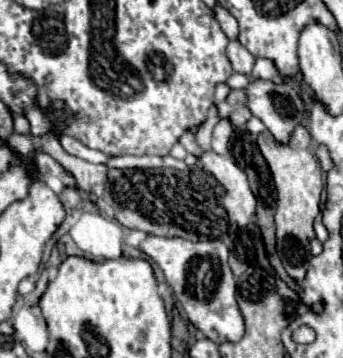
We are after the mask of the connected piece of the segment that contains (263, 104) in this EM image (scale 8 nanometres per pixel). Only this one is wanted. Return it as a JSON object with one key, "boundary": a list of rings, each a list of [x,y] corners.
{"boundary":[[[253,80],[247,84],[245,94],[245,104],[251,114],[257,116],[279,142],[287,142],[293,128],[305,120],[305,104],[287,82]]]}

